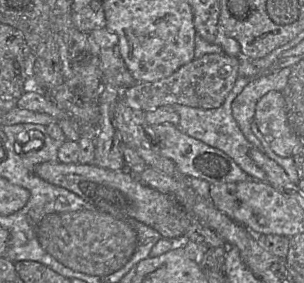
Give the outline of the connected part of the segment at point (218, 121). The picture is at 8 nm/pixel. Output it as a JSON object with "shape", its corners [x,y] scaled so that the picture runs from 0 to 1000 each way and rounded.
{"shape":[[[786,269],[747,336],[737,364],[707,385],[635,382],[609,371],[556,371],[589,406],[586,452],[618,481],[651,491],[674,509],[714,523],[763,558],[773,576],[806,608],[826,633],[875,640],[872,608],[849,590],[819,551],[819,534],[832,512],[806,488],[793,466],[776,424],[763,403],[763,364],[803,307],[826,286],[826,272]]]}

